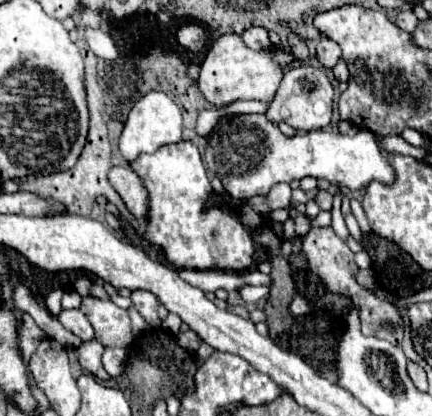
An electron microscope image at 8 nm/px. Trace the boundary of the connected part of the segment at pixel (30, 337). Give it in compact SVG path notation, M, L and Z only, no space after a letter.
M23 314L21 320L19 320L19 328L17 328L17 336L19 336L19 352L21 352L21 358L27 366L29 362L29 356L35 352L39 340L45 338L43 330L33 322L33 318L29 314Z

